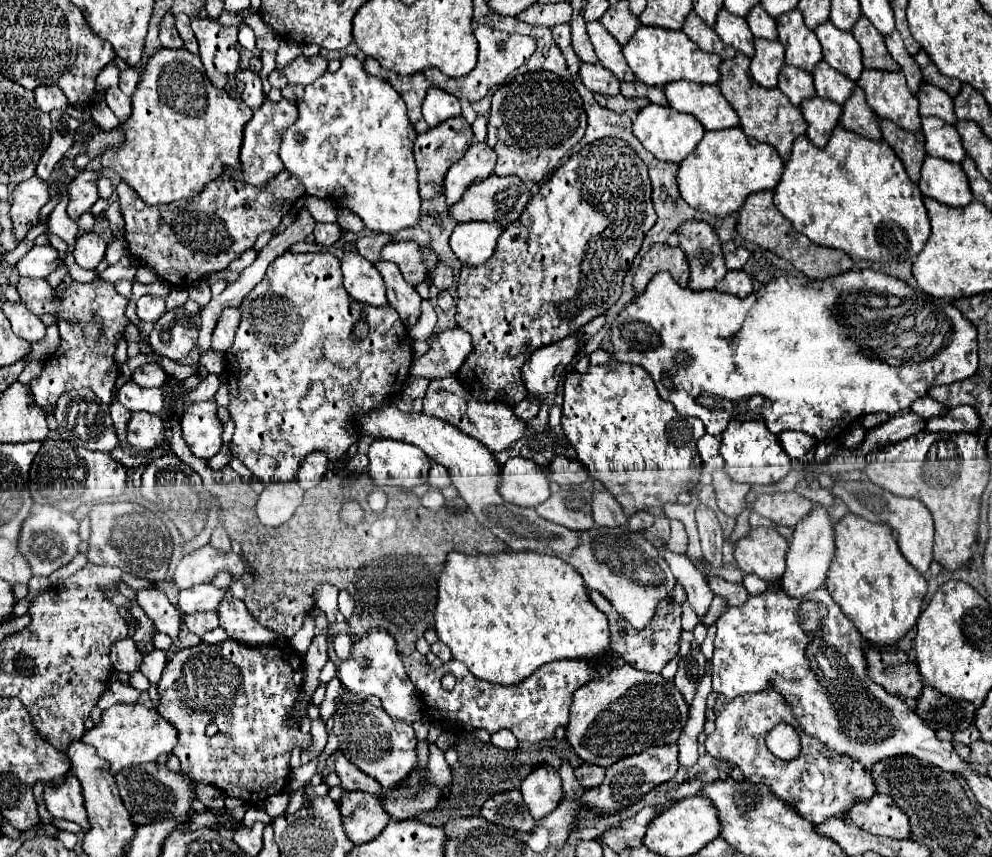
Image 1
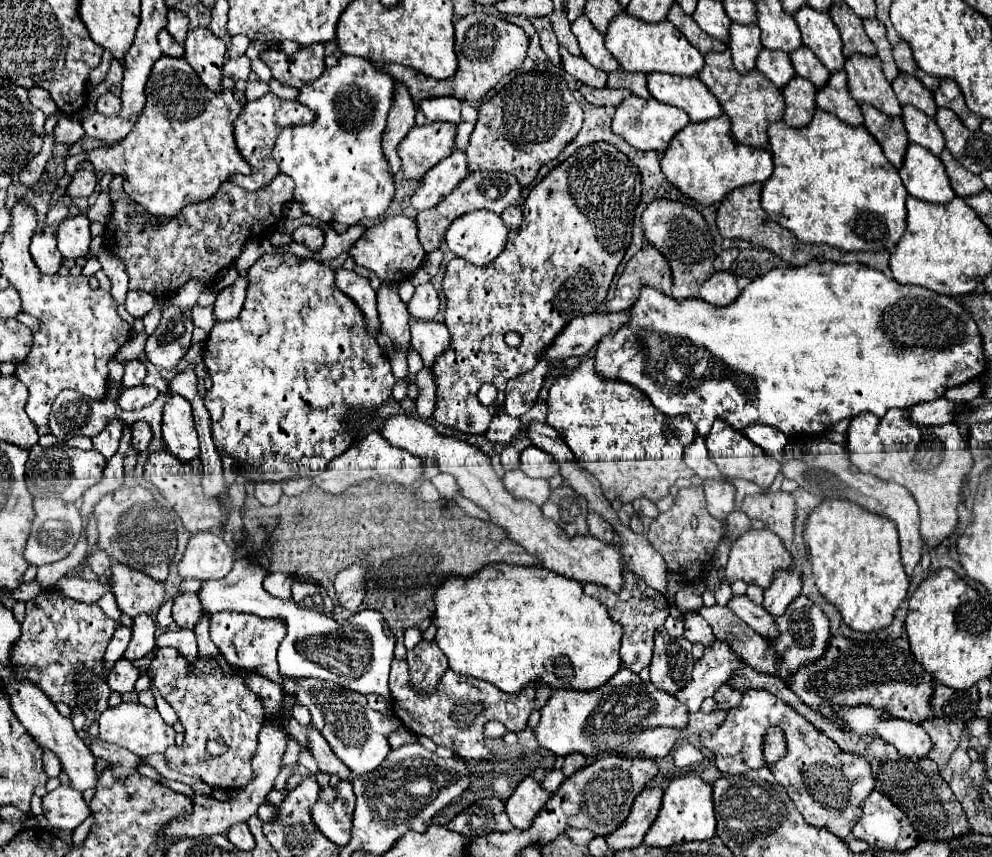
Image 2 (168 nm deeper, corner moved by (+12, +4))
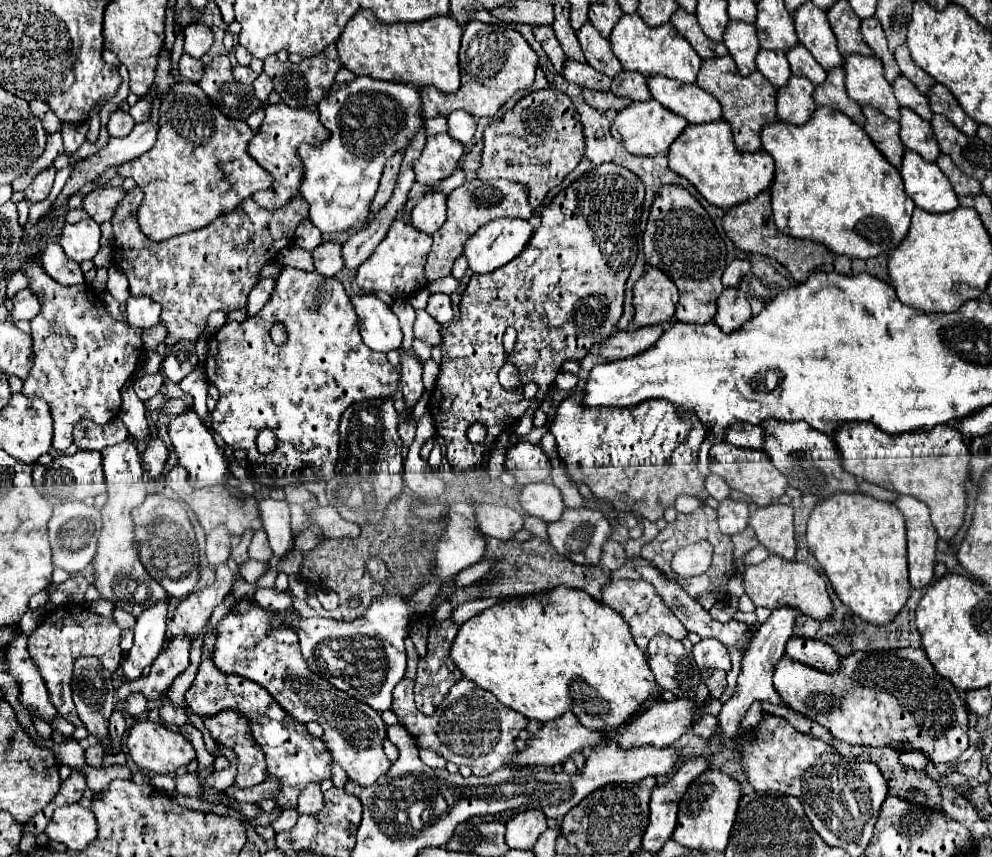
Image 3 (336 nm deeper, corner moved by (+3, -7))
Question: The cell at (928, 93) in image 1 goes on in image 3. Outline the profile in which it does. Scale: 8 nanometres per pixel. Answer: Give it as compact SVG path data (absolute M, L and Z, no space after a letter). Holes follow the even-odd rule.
M904 75L896 77L896 81L892 83L892 89L894 89L894 95L896 95L896 99L898 99L898 103L900 103L902 107L912 109L912 111L918 113L924 121L930 119L930 113L932 113L932 111L930 111L930 105L926 103L924 95L922 95Z

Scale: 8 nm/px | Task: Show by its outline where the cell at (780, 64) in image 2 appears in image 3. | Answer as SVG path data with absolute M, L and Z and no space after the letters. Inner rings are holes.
M760 49L756 55L756 67L758 71L774 85L774 87L782 87L786 85L790 73L790 65L786 61L786 55L782 51L768 51L768 49Z

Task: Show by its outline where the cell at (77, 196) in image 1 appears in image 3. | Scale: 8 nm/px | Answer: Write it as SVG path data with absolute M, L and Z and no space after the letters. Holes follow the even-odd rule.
M104 187L104 189L96 189L92 193L86 195L84 199L84 211L96 221L96 223L104 223L110 221L114 215L116 205L124 199L126 191L122 187Z

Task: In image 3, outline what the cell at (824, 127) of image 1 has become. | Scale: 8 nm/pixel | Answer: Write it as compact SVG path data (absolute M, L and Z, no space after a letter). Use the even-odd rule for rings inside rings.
M792 75L788 79L788 83L784 87L780 87L776 93L778 119L792 123L792 125L806 123L816 109L812 91L814 91L814 85L810 79Z

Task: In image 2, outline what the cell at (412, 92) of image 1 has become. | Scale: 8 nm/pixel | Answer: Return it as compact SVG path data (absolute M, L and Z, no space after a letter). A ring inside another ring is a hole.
M395 80L393 106L389 110L387 128L383 132L383 152L393 168L393 174L397 174L401 168L401 158L397 154L397 146L403 140L403 136L415 126L415 114L417 114L417 104L415 104L413 96L409 94L409 88L403 82Z

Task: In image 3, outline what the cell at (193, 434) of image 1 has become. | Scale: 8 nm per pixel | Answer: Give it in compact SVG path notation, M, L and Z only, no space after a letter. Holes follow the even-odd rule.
M192 409L186 411L186 415L178 415L178 419L170 421L168 435L172 439L180 465L188 471L188 479L196 489L228 481L230 471L228 471L228 459L224 455L224 449L216 445L214 437L210 435L210 431L204 427L204 423L198 419L198 415Z

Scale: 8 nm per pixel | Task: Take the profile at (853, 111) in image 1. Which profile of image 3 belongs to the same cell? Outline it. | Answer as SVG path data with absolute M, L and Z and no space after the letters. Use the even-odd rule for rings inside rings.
M842 67L830 69L826 81L824 81L822 85L816 85L812 97L814 97L816 105L834 107L834 109L842 111L844 115L848 115L854 123L864 125L864 115L862 115L862 111L860 111L860 105L846 95L844 71L842 71Z

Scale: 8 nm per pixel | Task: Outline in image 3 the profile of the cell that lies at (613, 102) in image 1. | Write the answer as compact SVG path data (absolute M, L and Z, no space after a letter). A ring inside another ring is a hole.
M582 89L582 97L590 107L600 111L608 111L608 109L620 111L622 107L628 107L632 103L630 99L618 97L612 91L596 91L596 89Z

